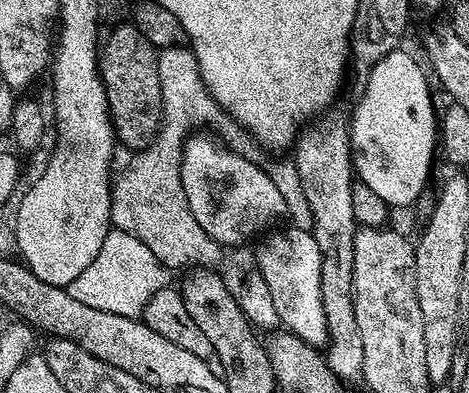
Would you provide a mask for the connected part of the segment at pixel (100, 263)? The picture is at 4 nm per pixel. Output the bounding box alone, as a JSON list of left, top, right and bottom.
[66,228,169,318]

